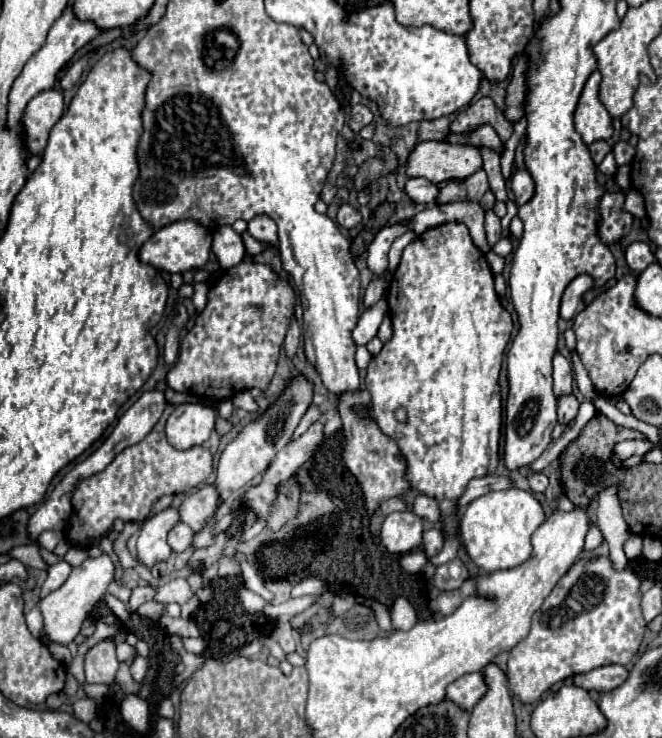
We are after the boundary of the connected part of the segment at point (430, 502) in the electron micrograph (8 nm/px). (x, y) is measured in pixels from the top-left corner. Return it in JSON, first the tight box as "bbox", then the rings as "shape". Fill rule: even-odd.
{"bbox":[413,497,441,523],"shape":[[[417,497],[415,499],[415,505],[413,505],[413,513],[419,515],[421,519],[429,519],[433,523],[441,521],[441,509],[439,509],[439,501],[437,499],[431,499],[431,497]]]}

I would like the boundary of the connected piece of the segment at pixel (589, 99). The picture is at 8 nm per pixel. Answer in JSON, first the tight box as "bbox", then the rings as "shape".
{"bbox":[575,71,613,145],"shape":[[[593,71],[583,87],[575,111],[575,129],[587,145],[599,139],[609,139],[613,135],[613,119],[607,113],[605,105],[599,101],[599,83],[601,83],[601,73]]]}

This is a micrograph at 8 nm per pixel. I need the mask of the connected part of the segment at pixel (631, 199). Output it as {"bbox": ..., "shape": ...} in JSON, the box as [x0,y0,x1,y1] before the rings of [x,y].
{"bbox":[623,189,645,219],"shape":[[[631,189],[629,193],[627,193],[627,197],[625,197],[625,205],[623,205],[623,209],[627,211],[627,213],[631,213],[635,219],[643,219],[645,217],[645,207],[643,207],[643,197],[635,191],[635,189]]]}

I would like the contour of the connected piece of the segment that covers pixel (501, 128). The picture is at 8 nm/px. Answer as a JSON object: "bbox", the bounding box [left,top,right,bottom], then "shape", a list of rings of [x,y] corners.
{"bbox":[449,97,513,143],"shape":[[[481,97],[479,101],[471,103],[465,111],[461,111],[449,125],[449,133],[471,133],[481,125],[491,125],[497,131],[501,143],[505,143],[513,133],[513,125],[503,117],[503,111],[489,97]]]}

